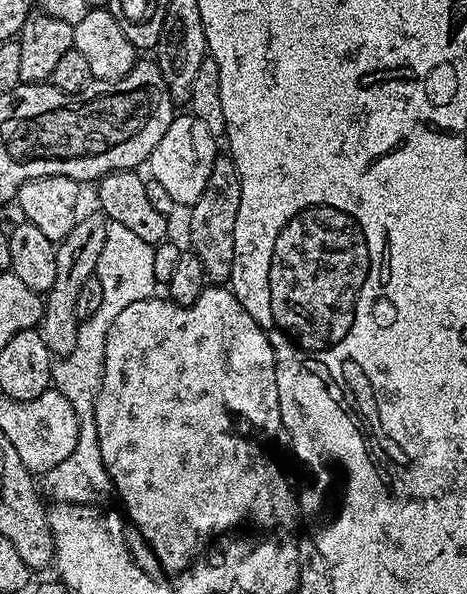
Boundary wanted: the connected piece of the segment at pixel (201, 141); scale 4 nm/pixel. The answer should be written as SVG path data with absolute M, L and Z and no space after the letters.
M190 114L176 115L171 121L169 130L165 130L161 142L153 150L149 161L150 179L161 182L161 187L173 198L176 206L190 206L205 194L205 182L209 182L209 174L213 174L213 162L217 155L215 149L216 133L201 122L201 118Z

